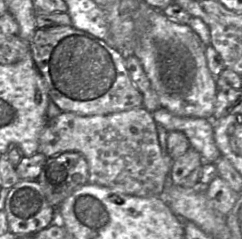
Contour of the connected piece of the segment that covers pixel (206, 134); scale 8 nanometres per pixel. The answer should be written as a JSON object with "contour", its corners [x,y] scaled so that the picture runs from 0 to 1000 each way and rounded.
{"contour":[[[661,452],[628,469],[649,523],[694,552],[744,548],[760,556],[785,615],[810,628],[843,682],[884,682],[913,649],[884,582],[884,527],[868,498],[723,485],[690,460]]]}

